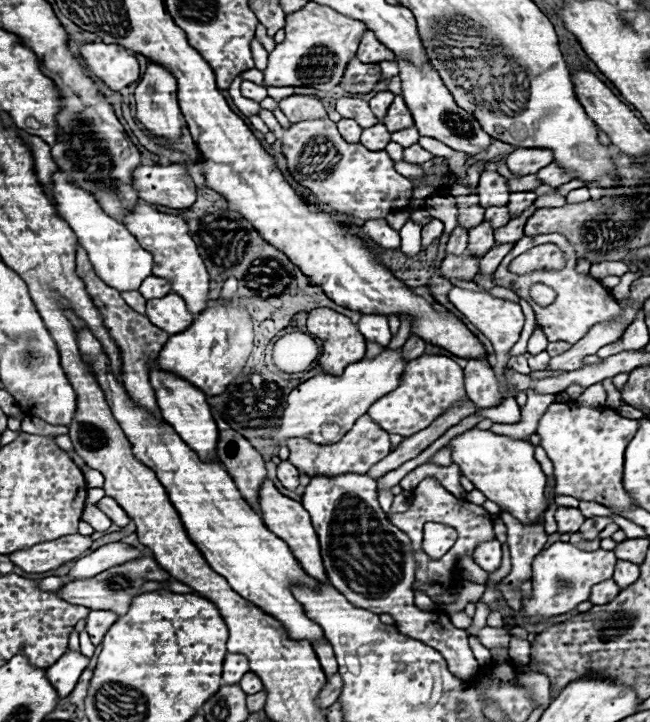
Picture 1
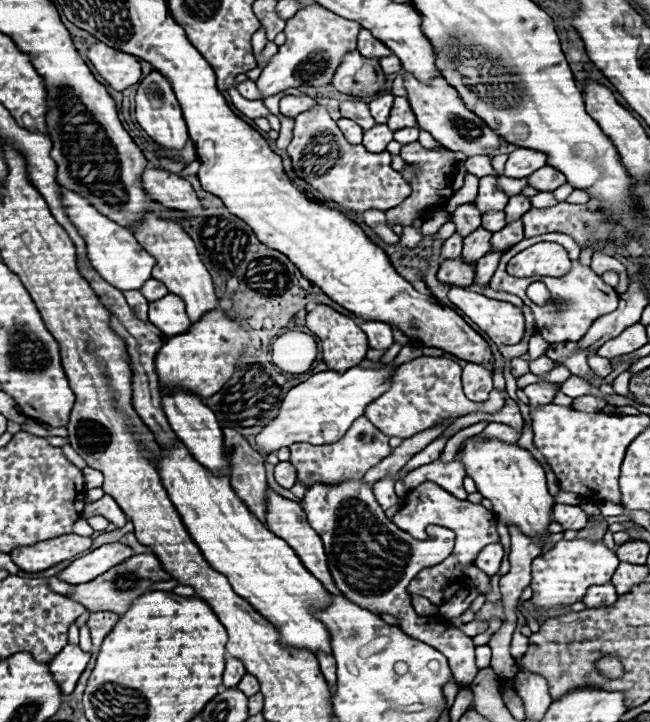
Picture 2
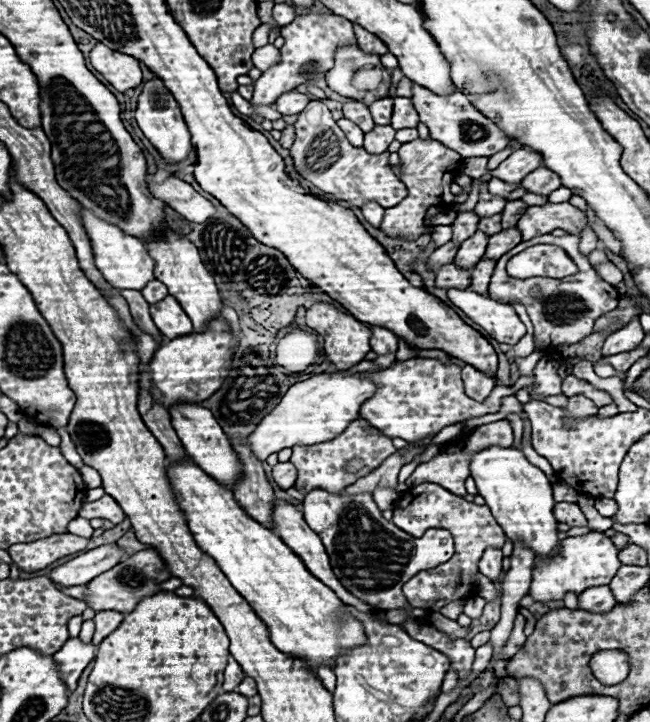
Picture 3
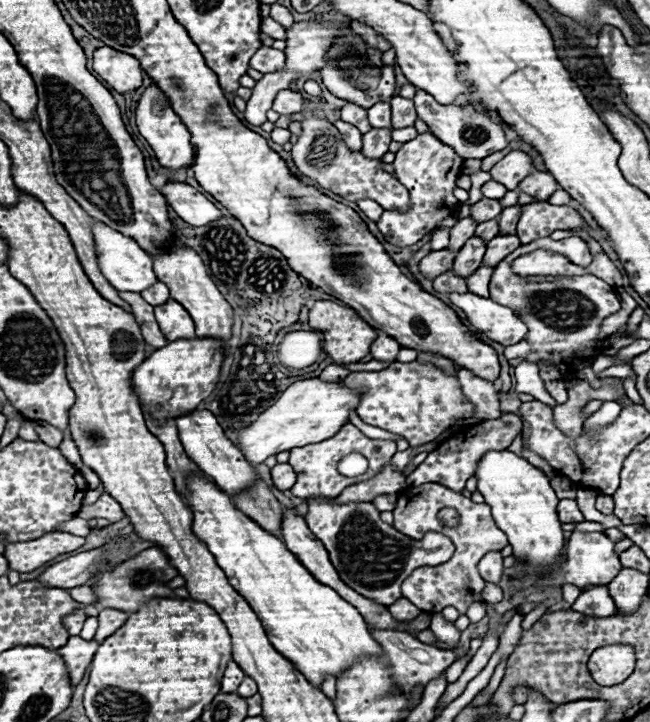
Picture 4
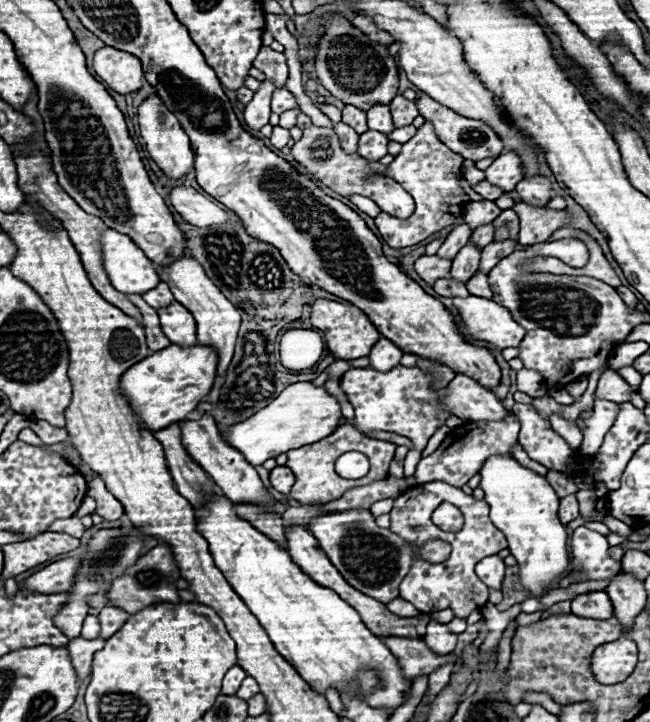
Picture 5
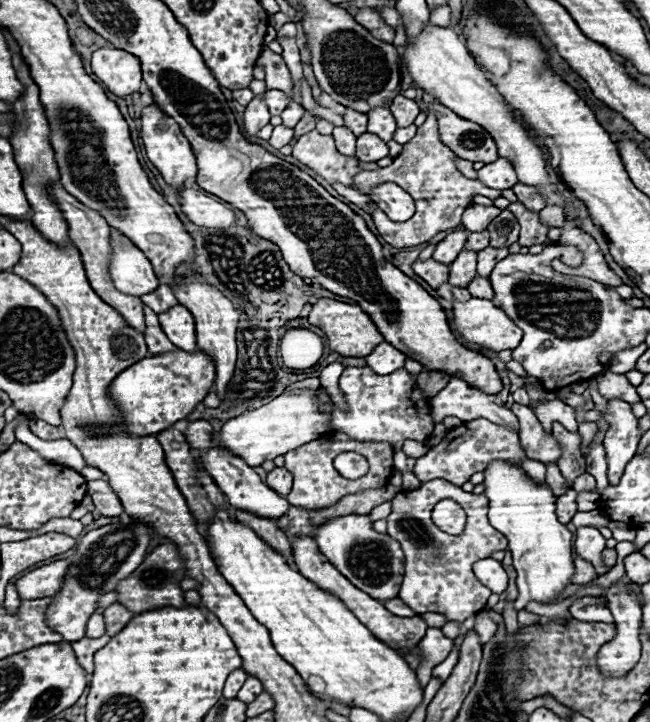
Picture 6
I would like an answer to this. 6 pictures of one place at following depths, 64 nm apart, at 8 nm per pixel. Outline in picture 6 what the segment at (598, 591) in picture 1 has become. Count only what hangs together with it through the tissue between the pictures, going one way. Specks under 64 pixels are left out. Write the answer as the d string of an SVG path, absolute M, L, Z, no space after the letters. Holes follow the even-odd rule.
M584 596L570 606L570 612L580 622L606 622L614 624L614 618L606 606L600 604L602 596Z

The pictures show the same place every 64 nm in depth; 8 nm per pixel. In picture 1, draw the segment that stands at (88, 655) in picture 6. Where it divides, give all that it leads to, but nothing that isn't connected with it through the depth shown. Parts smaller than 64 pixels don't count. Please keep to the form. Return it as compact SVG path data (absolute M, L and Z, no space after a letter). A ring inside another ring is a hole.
M66 650L52 666L46 668L46 676L52 682L52 686L56 688L58 696L64 698L74 690L80 674L86 666L88 666L86 656L82 656L76 650Z

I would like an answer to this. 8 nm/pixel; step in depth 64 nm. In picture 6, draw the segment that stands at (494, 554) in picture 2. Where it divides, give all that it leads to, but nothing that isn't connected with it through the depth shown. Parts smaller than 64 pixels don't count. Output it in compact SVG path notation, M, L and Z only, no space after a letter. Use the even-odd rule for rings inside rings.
M484 558L474 564L476 578L490 588L494 594L502 594L508 588L508 574L504 572L502 564L494 558Z

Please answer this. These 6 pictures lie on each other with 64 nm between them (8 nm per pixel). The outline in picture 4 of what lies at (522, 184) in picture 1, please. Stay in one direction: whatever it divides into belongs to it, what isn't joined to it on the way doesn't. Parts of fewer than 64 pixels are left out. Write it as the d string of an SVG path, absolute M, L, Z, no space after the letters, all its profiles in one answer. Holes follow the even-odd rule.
M486 182L484 186L482 186L482 194L484 194L484 198L492 198L492 200L500 200L504 194L506 194L506 190L504 190L504 186L500 186L498 182Z

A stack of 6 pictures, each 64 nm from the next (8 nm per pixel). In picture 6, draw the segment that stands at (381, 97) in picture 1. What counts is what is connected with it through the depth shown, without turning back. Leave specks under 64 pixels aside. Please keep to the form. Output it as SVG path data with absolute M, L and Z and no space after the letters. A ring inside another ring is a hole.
M374 108L368 112L368 132L376 134L384 142L392 140L392 134L396 132L396 120L388 108Z

